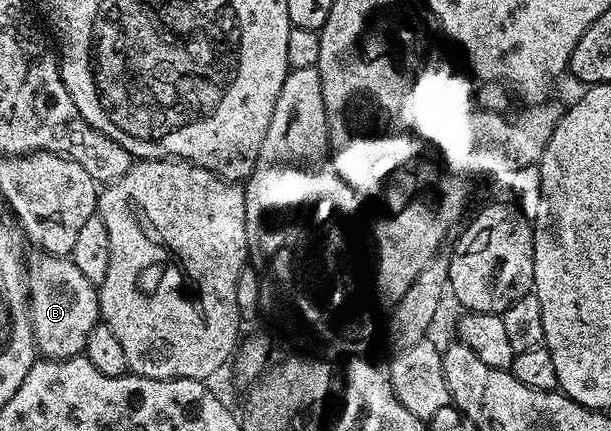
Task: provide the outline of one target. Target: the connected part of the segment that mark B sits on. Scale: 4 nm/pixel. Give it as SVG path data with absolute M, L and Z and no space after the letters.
M41 251L35 254L30 266L24 269L35 350L48 361L63 361L85 354L88 335L92 327L100 324L97 288L84 279L84 274L76 268L76 263L70 261L69 256L58 257L54 253Z

